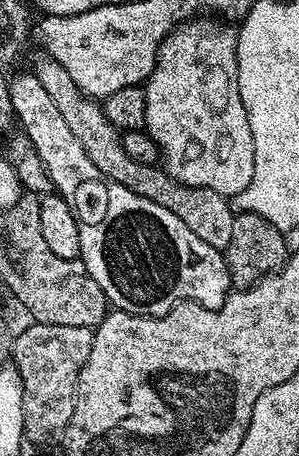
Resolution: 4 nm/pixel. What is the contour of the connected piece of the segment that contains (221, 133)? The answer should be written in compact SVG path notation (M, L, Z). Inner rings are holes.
M192 18L174 28L159 47L151 76L142 85L145 94L145 131L159 147L162 167L176 184L208 188L234 198L253 178L253 134L237 86L236 29L210 24L207 18Z

